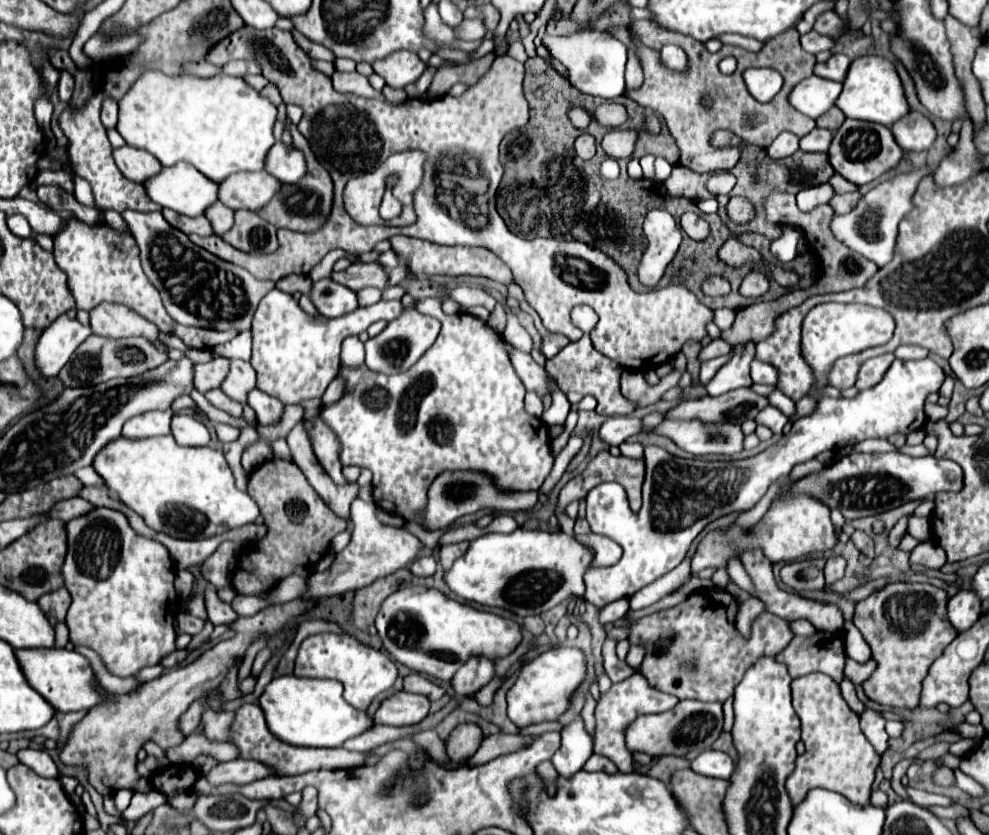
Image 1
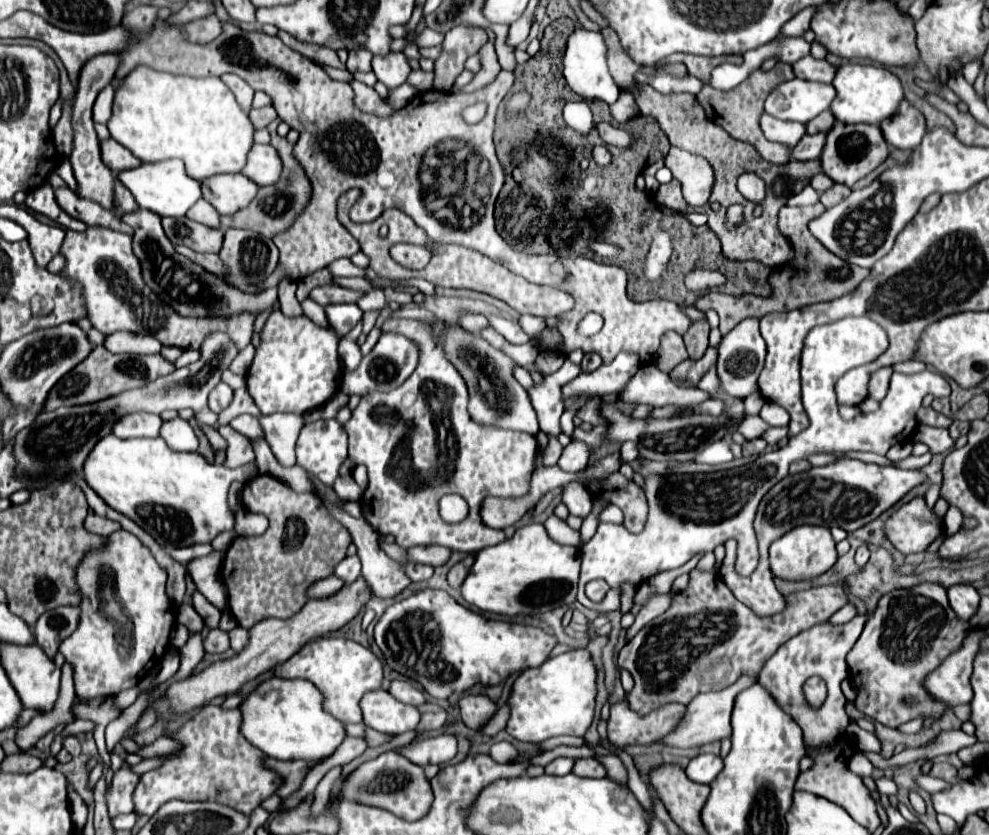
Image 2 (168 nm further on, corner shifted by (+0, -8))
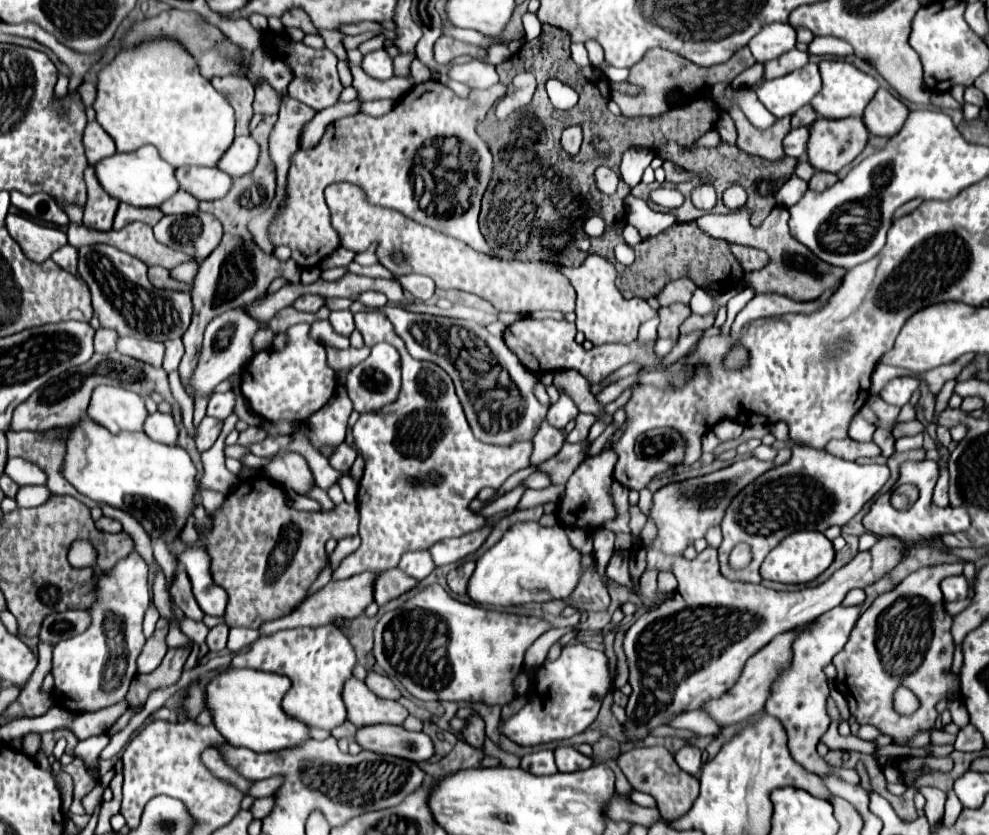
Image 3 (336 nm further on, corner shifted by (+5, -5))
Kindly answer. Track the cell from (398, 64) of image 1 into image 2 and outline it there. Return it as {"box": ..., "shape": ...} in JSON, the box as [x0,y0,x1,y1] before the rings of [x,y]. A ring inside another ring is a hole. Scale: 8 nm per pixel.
{"box":[373,52,411,88],"shape":[[[389,52],[385,56],[373,58],[373,72],[375,72],[377,80],[383,82],[387,88],[395,88],[407,80],[411,68],[409,68],[403,52],[399,52],[399,54]]]}

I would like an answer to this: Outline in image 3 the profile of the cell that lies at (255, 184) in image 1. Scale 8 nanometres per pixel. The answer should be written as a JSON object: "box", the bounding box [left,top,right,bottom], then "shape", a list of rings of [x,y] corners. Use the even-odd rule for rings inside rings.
{"box":[176,167,232,201],"shape":[[[180,167],[176,179],[184,191],[200,201],[224,199],[232,189],[232,177],[218,167]]]}

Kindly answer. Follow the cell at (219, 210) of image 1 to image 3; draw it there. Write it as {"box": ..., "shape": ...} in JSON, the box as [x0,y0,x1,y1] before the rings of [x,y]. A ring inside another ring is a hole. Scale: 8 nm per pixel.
{"box":[160,191,198,215],"shape":[[[178,191],[170,201],[162,203],[160,209],[164,211],[164,215],[172,215],[172,213],[182,213],[182,215],[188,215],[188,213],[196,213],[198,211],[198,199],[192,197],[190,193],[186,191]]]}

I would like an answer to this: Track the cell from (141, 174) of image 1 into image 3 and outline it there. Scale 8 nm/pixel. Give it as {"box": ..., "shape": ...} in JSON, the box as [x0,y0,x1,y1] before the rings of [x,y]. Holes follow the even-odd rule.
{"box":[82,123,116,165],"shape":[[[98,123],[86,125],[82,141],[84,141],[84,147],[86,147],[86,159],[88,159],[90,165],[96,165],[100,159],[116,153],[114,141],[110,139],[110,135]]]}

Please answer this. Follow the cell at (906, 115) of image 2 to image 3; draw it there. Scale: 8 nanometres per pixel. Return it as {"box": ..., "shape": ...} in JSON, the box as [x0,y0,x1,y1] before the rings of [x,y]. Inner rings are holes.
{"box":[864,89,908,139],"shape":[[[878,89],[878,93],[864,111],[864,123],[872,135],[890,139],[904,127],[908,113],[908,107],[898,101],[890,91]]]}

